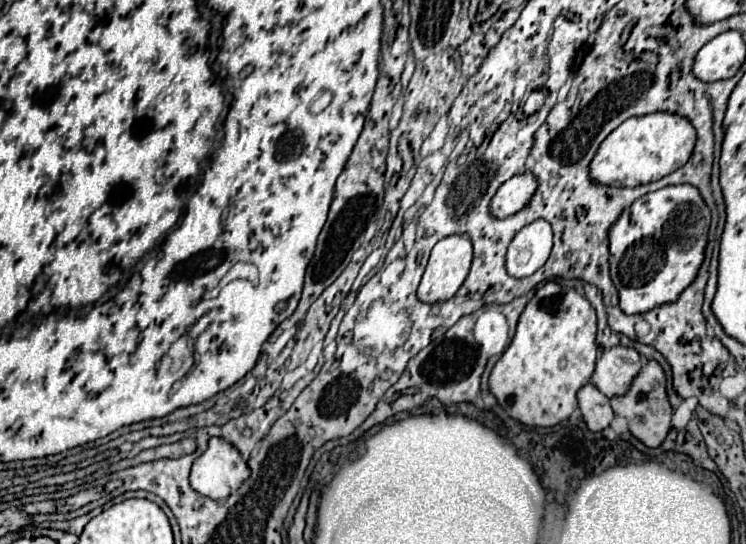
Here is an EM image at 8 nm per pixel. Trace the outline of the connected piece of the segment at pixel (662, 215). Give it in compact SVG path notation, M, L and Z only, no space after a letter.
M676 184L650 192L626 208L610 228L610 278L620 294L624 314L644 314L662 304L672 304L696 280L704 262L710 228L710 210L700 192L690 184Z

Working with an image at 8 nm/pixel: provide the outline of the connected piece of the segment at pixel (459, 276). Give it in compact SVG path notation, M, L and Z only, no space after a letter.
M468 236L442 238L430 254L418 298L426 304L440 304L450 300L468 276L472 262L472 242Z

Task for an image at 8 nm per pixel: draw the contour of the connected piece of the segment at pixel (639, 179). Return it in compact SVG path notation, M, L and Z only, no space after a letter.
M652 112L640 118L628 118L602 144L592 160L592 178L606 186L642 186L656 182L682 168L696 144L692 122L672 112Z

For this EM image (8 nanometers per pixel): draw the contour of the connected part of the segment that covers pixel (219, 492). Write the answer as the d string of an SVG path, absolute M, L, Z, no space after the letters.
M210 438L208 450L192 464L190 486L202 496L224 500L234 494L248 476L250 468L234 444L224 438Z

